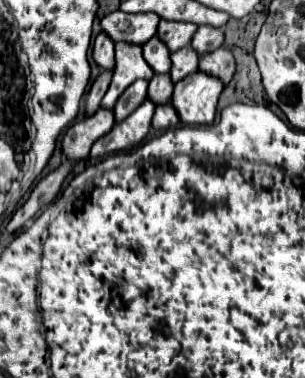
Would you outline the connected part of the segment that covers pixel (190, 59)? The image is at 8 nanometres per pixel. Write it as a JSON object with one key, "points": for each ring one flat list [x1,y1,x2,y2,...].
{"points":[[186,46,172,54,172,70,170,76,174,82,198,72,198,52,192,46]]}

